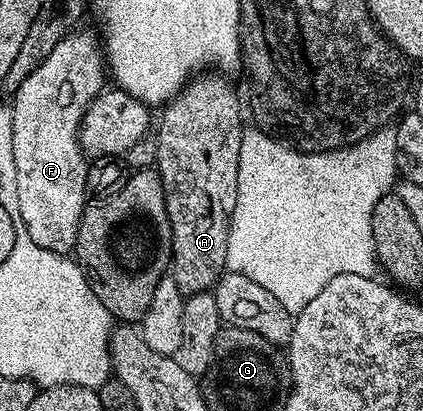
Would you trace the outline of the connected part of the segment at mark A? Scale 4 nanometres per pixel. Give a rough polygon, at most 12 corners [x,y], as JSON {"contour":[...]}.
{"contour":[[191,78],[161,108],[156,170],[186,297],[226,271],[238,95]]}

